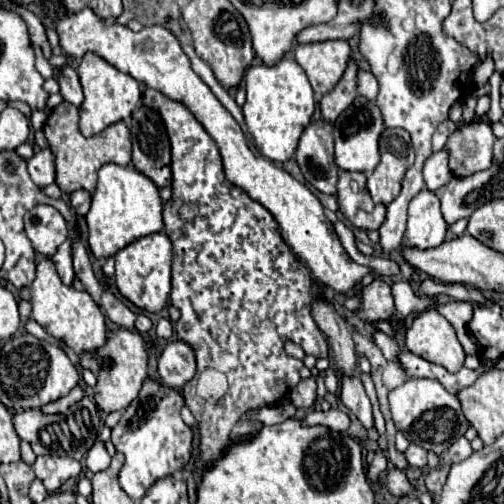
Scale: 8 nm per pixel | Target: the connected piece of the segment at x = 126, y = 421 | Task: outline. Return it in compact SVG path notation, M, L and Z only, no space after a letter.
M145 380L137 400L131 402L119 424L113 428L111 440L117 452L125 454L125 464L119 470L119 484L129 498L141 500L155 480L183 470L183 466L191 460L193 432L181 420L181 408L183 396L179 390L163 386L157 380Z

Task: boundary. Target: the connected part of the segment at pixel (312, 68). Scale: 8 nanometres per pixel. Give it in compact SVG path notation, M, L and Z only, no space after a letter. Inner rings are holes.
M345 40L313 42L295 46L295 62L305 70L315 94L327 94L343 76L351 58L351 48Z

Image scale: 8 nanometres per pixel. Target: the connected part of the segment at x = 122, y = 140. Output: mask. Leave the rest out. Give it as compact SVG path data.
M63 102L57 108L53 108L51 116L47 118L47 122L43 126L43 132L57 158L57 180L55 182L67 194L81 190L81 188L93 194L95 186L97 186L97 172L103 164L113 162L113 164L127 166L131 162L131 134L129 134L129 128L125 126L125 122L111 124L101 134L85 138L79 132L79 110L69 102Z

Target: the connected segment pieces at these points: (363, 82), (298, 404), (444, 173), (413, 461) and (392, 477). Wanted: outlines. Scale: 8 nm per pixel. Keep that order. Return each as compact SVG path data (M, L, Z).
M359 72L359 80L357 80L357 90L361 96L365 96L367 100L375 100L377 94L379 94L379 84L377 84L377 78L371 74L371 72Z
M315 376L301 380L293 390L291 390L291 404L295 408L311 408L317 394L315 394L317 386L315 386Z
M441 150L437 154L431 154L423 166L423 178L425 178L425 186L431 192L437 192L439 188L443 188L451 178L451 170L447 166L447 152Z
M411 444L407 448L405 458L407 458L411 468L425 468L427 466L427 452L421 446L417 446L417 444Z
M393 468L393 470L387 472L385 486L387 486L387 490L393 496L405 496L405 494L411 494L413 492L413 486L407 480L407 474L403 470L397 470L397 468Z

